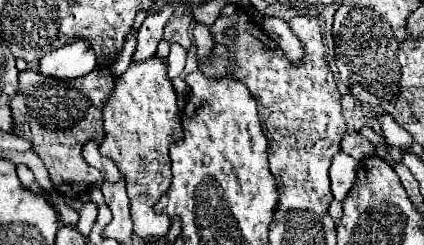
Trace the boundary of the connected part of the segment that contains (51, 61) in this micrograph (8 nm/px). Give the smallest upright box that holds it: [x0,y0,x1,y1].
[38,39,96,79]

